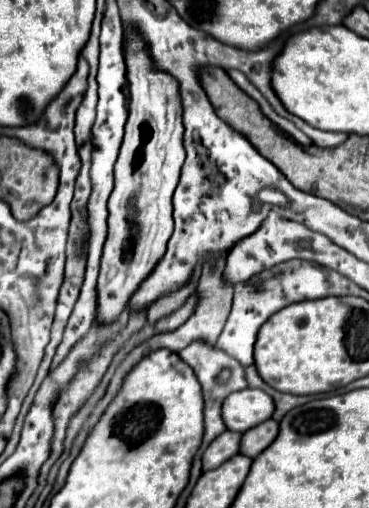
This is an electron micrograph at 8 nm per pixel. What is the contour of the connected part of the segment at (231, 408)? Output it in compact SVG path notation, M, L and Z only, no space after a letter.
M246 388L230 394L222 406L224 422L228 430L246 432L260 422L268 420L274 412L274 400L258 388Z

